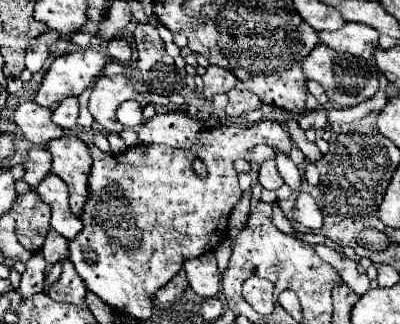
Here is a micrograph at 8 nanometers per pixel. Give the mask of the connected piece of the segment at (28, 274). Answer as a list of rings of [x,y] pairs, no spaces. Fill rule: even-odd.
[[[35,252],[33,258],[27,262],[27,270],[21,278],[21,284],[17,288],[17,292],[25,298],[31,298],[33,294],[41,292],[43,290],[43,282],[45,282],[45,258],[43,258],[43,252]]]

